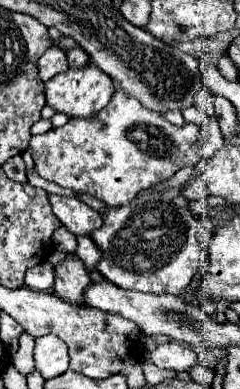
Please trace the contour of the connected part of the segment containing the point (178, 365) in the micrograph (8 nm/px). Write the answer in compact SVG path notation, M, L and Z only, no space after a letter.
M178 341L160 345L156 351L150 353L150 357L156 363L156 367L172 371L190 371L198 363L198 353L192 347L182 345Z

